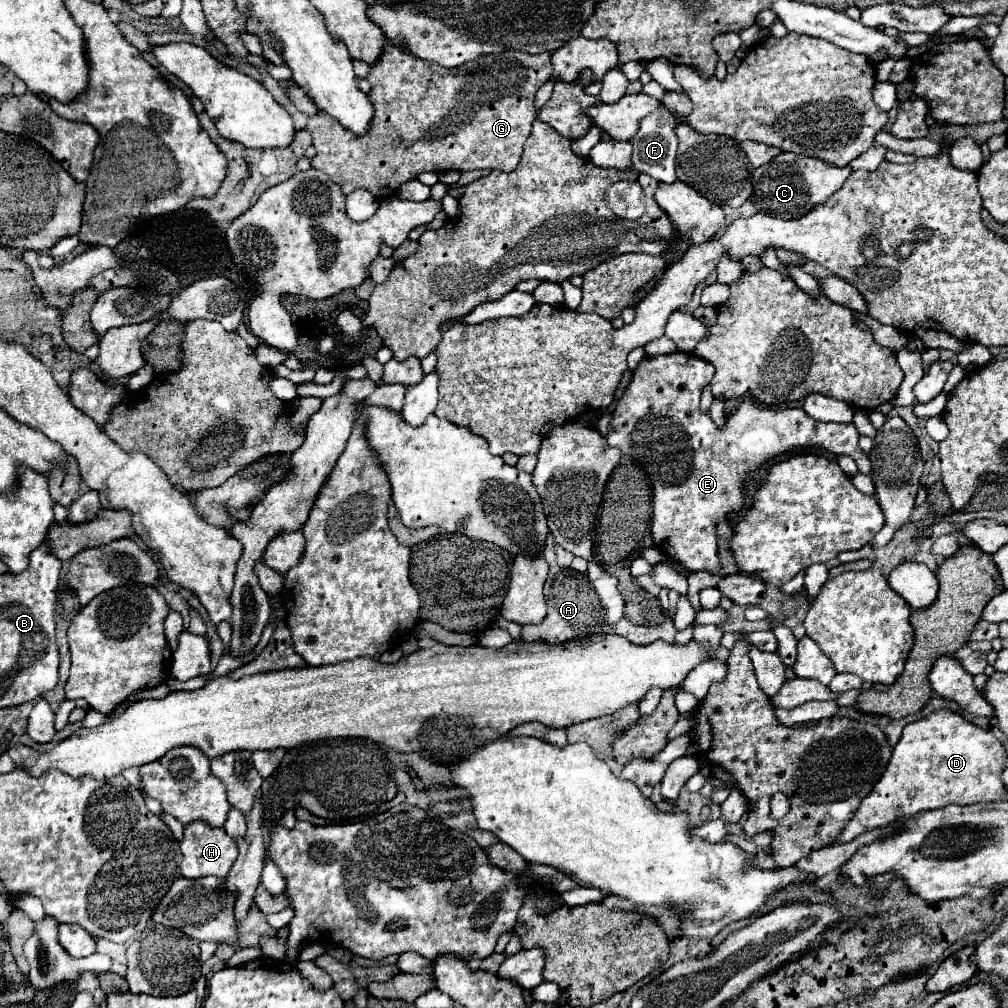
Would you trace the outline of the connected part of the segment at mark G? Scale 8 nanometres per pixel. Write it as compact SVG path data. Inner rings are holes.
M387 43L381 61L369 69L367 77L373 87L369 99L375 105L375 117L369 133L365 137L357 137L345 131L343 125L337 125L333 117L325 117L325 113L309 117L307 131L313 135L317 149L311 165L337 183L345 195L355 189L367 189L371 193L377 189L395 191L399 185L415 179L423 171L513 171L521 161L523 143L527 141L533 117L537 115L533 107L535 93L549 79L549 57L549 53L529 55L505 51L493 57L481 57L457 69L441 69L439 65L429 65L429 61L415 59L411 53Z

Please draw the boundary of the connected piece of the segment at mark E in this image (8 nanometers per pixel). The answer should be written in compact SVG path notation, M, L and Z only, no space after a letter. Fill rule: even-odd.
M675 351L669 355L645 357L633 371L633 379L613 411L613 421L607 431L607 441L613 447L621 447L623 455L629 455L637 463L641 463L653 483L655 515L653 515L651 531L653 531L655 547L689 571L717 573L719 557L717 557L715 525L719 523L719 519L743 507L743 481L747 473L757 471L761 465L769 463L781 453L787 453L791 449L803 449L803 447L805 449L821 447L833 455L849 455L855 459L857 467L863 473L871 473L871 463L857 443L859 433L853 423L849 425L821 423L809 417L803 409L773 411L755 405L751 399L743 399L737 411L733 413L733 417L727 417L727 425L723 429L715 427L711 417L699 411L703 389L711 379L713 379L713 365L697 357L695 353Z

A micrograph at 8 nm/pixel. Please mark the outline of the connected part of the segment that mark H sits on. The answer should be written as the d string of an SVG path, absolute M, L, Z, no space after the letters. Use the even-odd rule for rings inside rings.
M193 823L185 827L181 853L183 877L199 879L215 875L223 879L237 859L237 843L225 833L225 829L209 829L201 823Z

